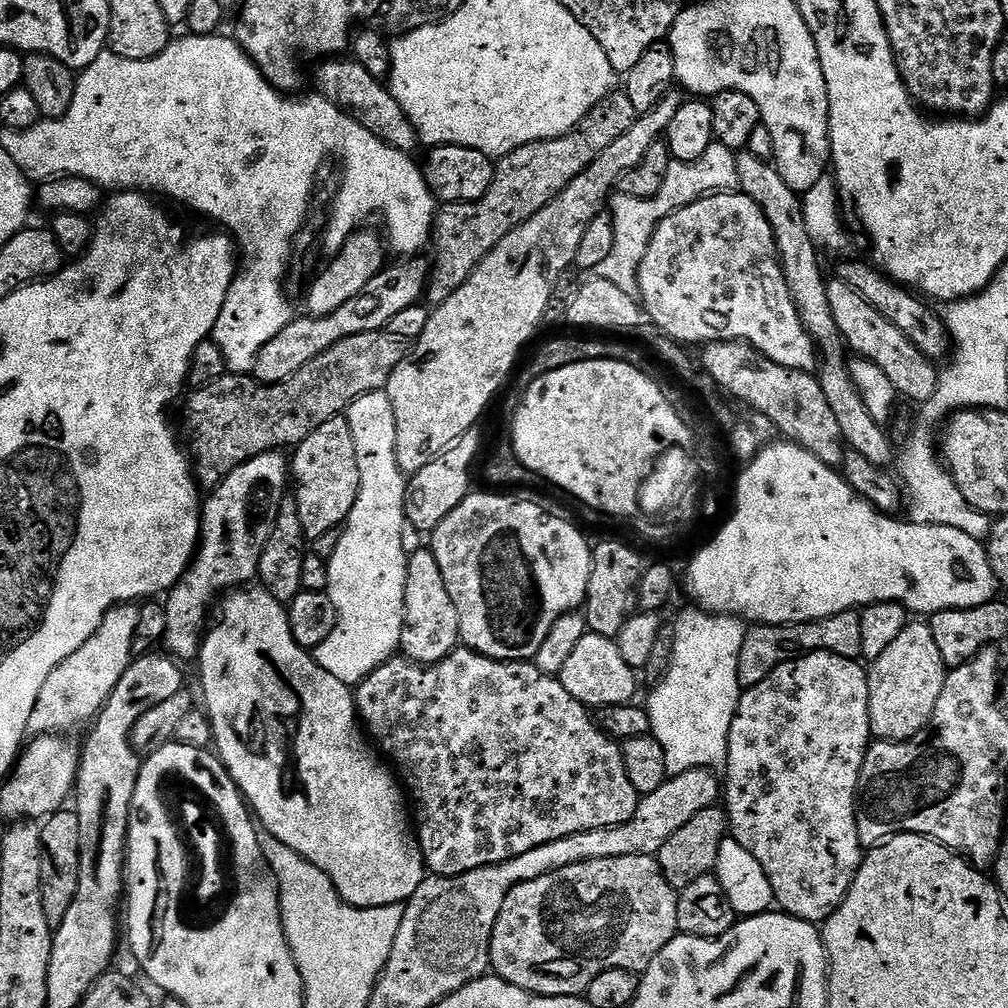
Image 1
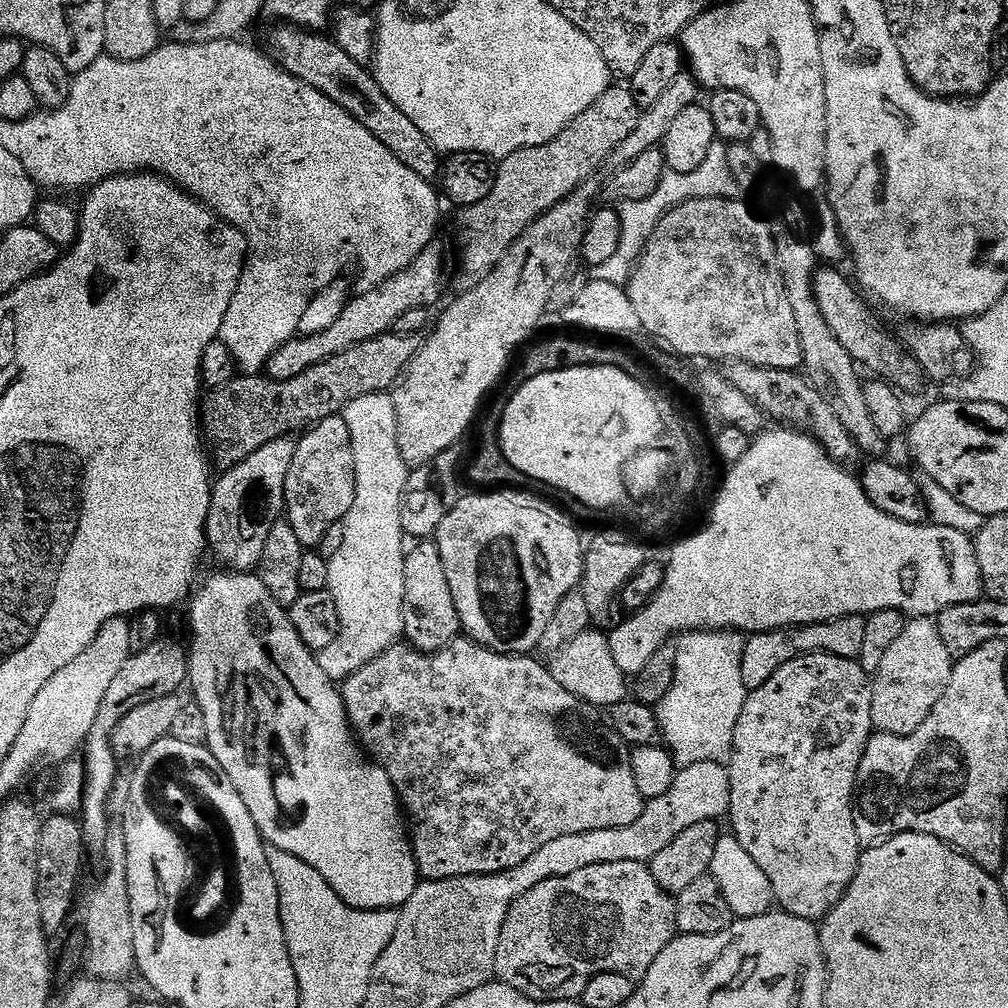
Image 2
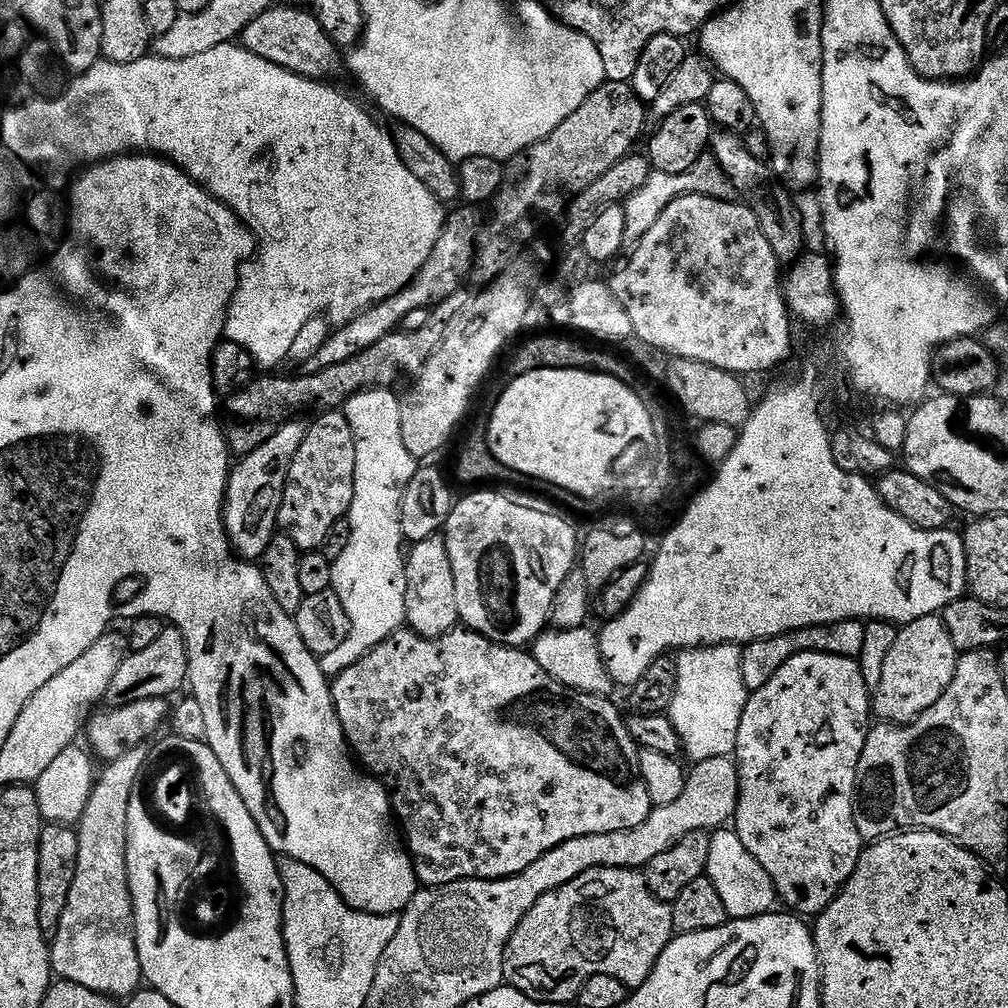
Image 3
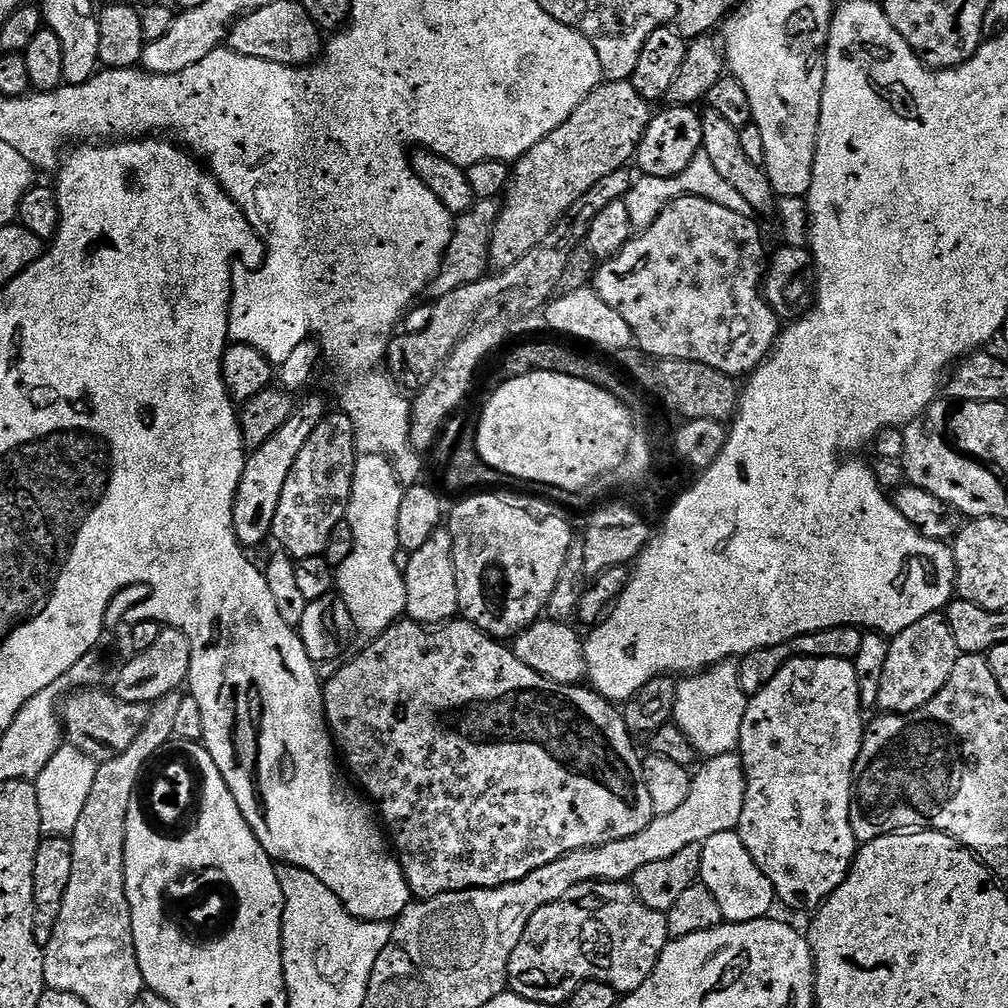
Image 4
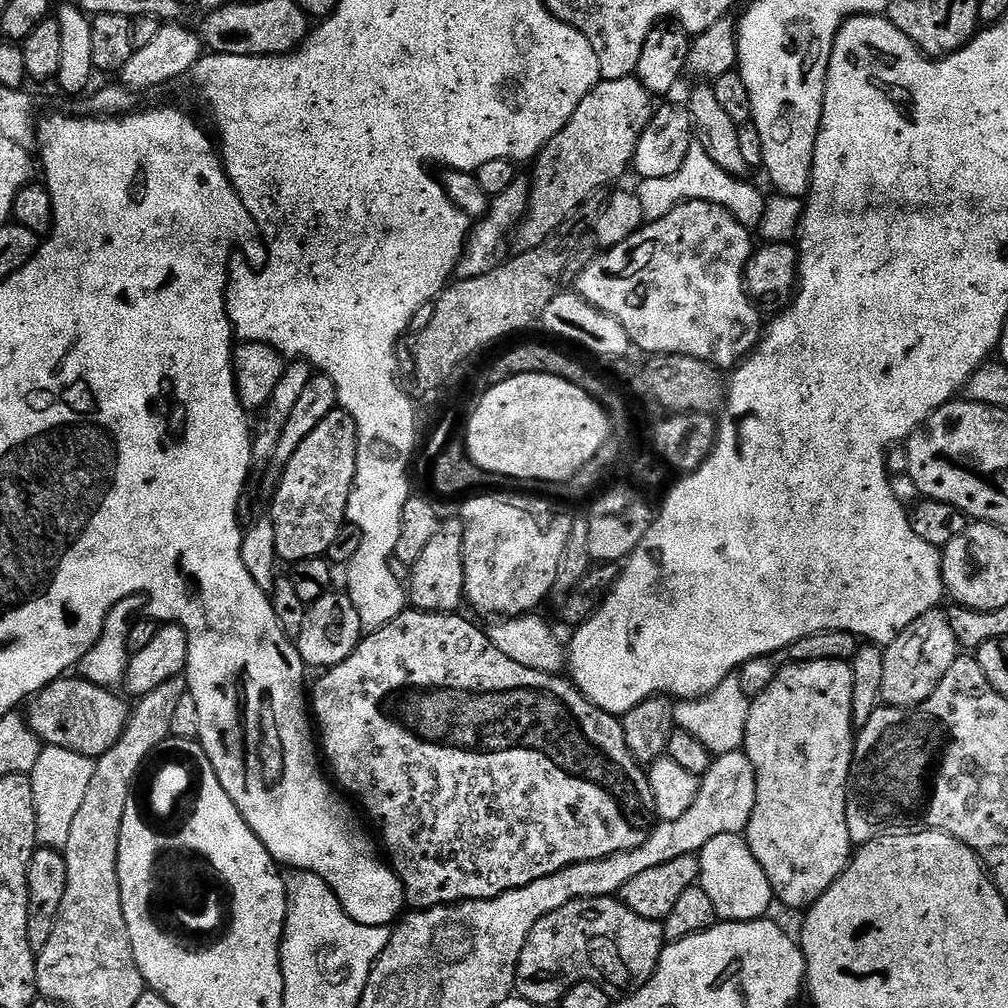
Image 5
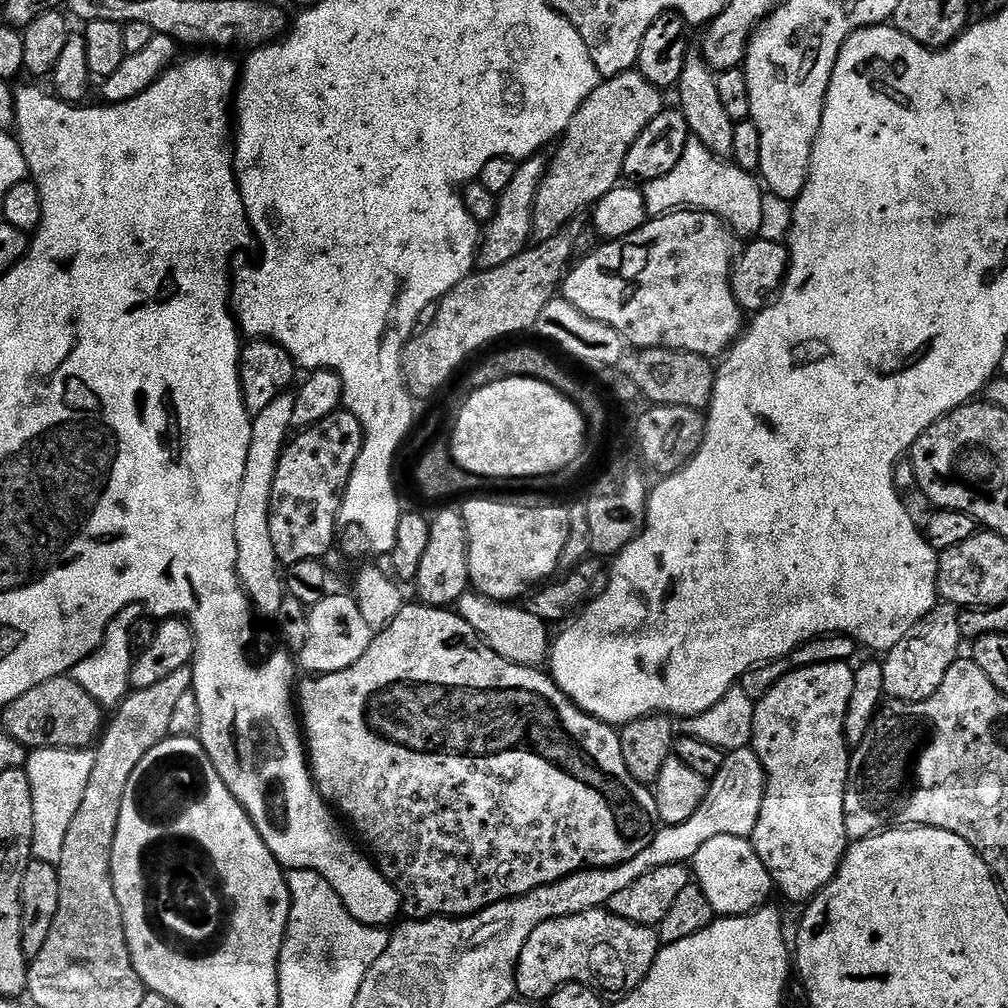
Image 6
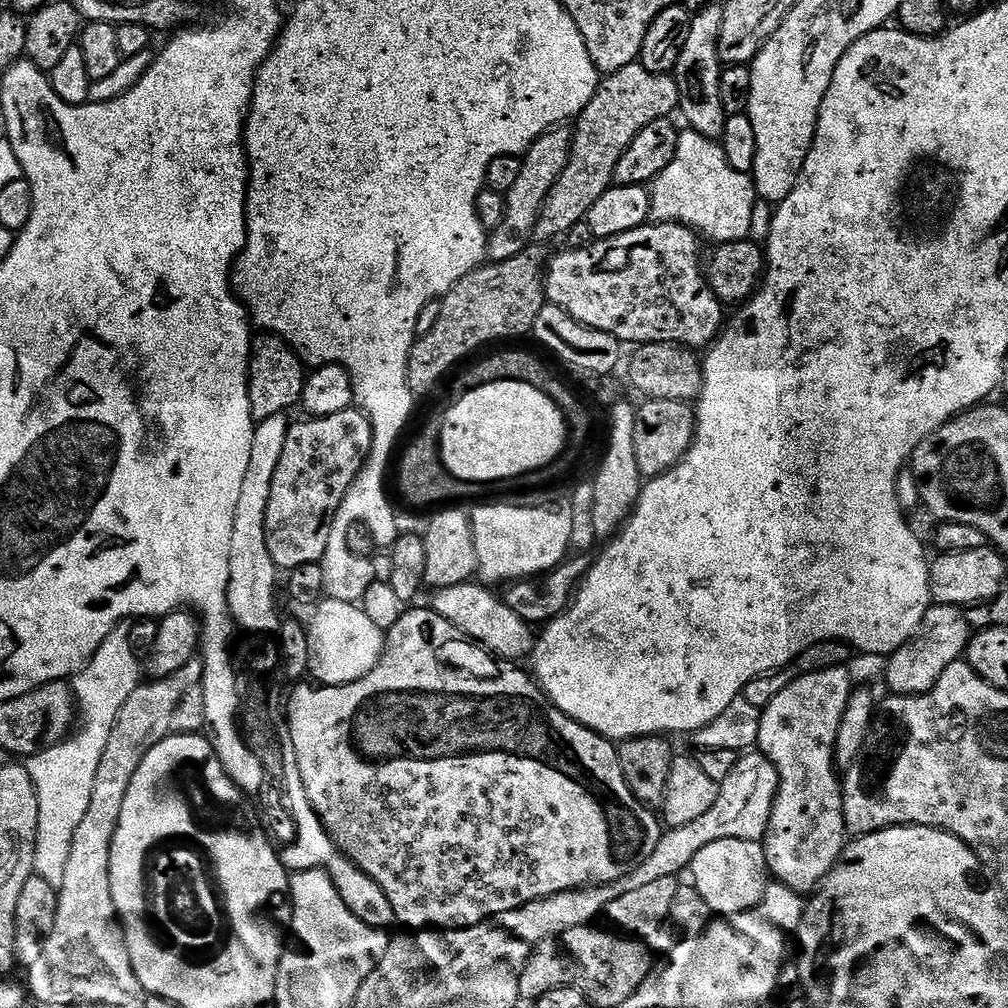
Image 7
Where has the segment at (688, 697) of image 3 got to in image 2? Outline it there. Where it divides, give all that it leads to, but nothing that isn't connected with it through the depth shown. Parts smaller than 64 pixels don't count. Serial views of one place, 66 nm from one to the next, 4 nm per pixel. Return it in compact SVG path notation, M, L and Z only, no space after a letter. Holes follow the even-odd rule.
M701 630L685 632L678 640L677 672L673 686L658 705L660 731L663 743L680 768L694 766L694 762L718 762L727 765L732 759L734 730L738 726L738 714L748 699L749 689L742 682L742 654L745 637L731 630Z

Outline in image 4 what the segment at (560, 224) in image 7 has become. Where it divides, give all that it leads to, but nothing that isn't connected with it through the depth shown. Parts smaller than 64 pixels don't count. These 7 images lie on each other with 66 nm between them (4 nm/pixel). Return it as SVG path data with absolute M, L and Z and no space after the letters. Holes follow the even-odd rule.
M601 82L558 130L550 130L542 142L530 146L530 150L511 165L508 186L502 193L500 217L492 231L489 269L505 272L526 258L590 186L602 182L606 174L614 174L635 157L642 134L646 134L646 126L654 115L653 109L648 108L651 108L649 101L634 90L631 82Z

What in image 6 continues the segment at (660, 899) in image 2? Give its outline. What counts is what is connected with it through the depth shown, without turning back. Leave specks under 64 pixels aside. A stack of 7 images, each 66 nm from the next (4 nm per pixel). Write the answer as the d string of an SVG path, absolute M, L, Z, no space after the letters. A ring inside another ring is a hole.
M591 908L573 916L563 916L547 920L538 925L534 934L526 938L526 946L522 946L520 965L516 967L516 991L528 1000L547 1001L550 994L563 984L578 982L589 984L612 998L627 996L650 974L656 956L662 945L655 927L647 924L635 924L626 918L618 918L613 912L604 908Z

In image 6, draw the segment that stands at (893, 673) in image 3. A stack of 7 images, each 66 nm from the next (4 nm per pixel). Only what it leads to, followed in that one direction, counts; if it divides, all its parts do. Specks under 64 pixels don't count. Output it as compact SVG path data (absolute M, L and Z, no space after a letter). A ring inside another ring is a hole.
M944 602L931 608L918 623L883 657L884 666L884 694L896 702L917 704L929 700L942 686L942 678L946 678L946 670L961 655L960 627L956 621L957 609Z

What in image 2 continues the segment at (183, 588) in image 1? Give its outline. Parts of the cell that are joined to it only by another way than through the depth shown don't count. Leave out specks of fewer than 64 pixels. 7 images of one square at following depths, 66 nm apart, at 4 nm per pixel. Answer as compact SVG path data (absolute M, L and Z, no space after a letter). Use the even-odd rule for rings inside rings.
M292 436L266 442L262 450L254 450L246 462L238 462L238 466L227 469L221 475L224 477L215 481L208 515L208 546L225 569L241 572L259 569L266 538L270 538L270 530L285 515L284 483L290 462L294 462L295 449L296 440Z

